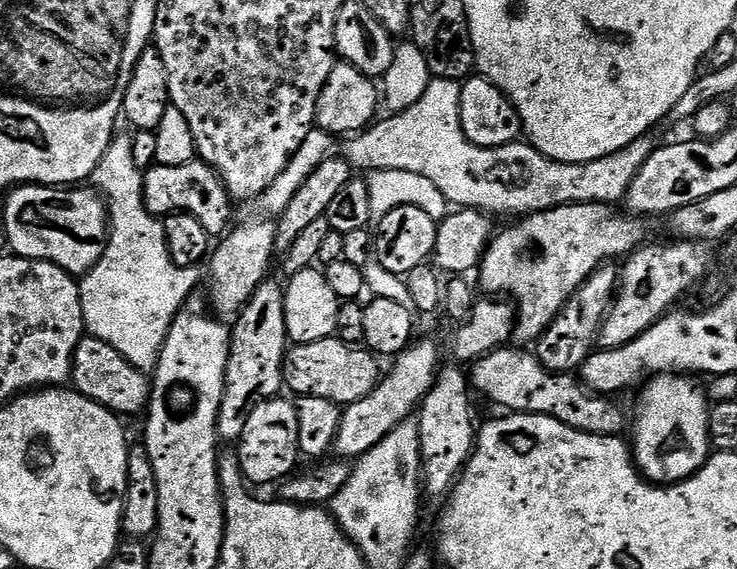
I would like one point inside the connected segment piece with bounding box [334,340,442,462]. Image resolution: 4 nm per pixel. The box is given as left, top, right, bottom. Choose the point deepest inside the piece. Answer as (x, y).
(363, 424)

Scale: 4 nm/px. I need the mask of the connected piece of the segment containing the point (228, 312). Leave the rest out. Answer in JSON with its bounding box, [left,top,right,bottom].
[211,219,276,317]

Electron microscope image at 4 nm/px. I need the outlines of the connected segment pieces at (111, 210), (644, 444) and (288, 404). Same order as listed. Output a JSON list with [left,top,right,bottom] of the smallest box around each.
[[79,135,198,374],[630,374,710,484],[238,398,301,484]]

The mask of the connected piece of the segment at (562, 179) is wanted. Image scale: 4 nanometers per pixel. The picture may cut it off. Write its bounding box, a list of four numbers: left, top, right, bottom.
[346,79,654,214]

